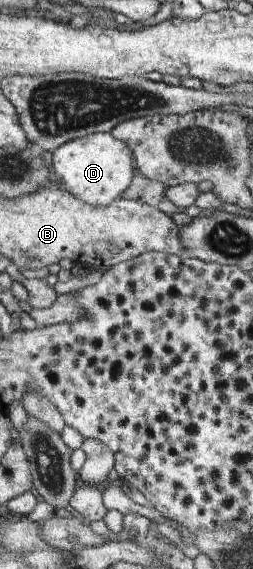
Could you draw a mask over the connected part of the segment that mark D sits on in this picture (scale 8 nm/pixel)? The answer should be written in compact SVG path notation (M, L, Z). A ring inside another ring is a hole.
M107 132L94 133L85 138L67 142L52 153L51 167L67 192L95 207L109 206L122 197L133 183L137 173L133 150L127 142Z

